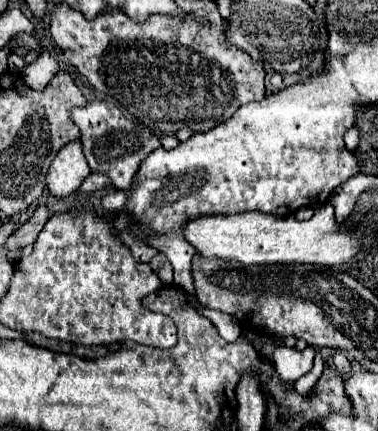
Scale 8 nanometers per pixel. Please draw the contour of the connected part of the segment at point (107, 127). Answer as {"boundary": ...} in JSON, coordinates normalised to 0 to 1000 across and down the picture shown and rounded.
{"boundary":[[[249,232],[228,246],[201,246],[185,260],[196,288],[212,297],[212,334],[222,343],[222,362],[233,371],[238,394],[259,404],[286,404],[286,413],[312,441],[344,436],[349,408],[360,404],[370,371],[429,339],[413,311],[402,311],[392,297],[365,297],[307,246],[286,237]]]}

